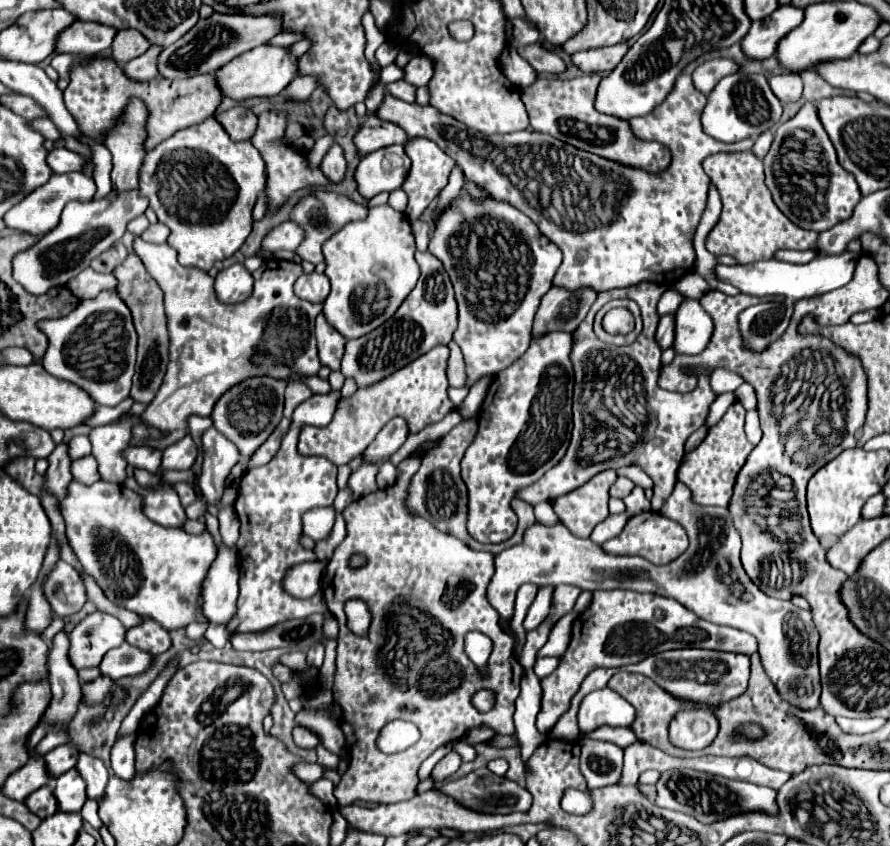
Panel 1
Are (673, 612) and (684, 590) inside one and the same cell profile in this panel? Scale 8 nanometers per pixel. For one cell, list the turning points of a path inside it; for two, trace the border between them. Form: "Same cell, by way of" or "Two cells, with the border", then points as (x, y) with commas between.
Two cells, with the border (624, 589), (643, 593), (649, 592), (673, 598), (688, 610), (691, 610), (696, 616), (720, 626), (728, 626)

